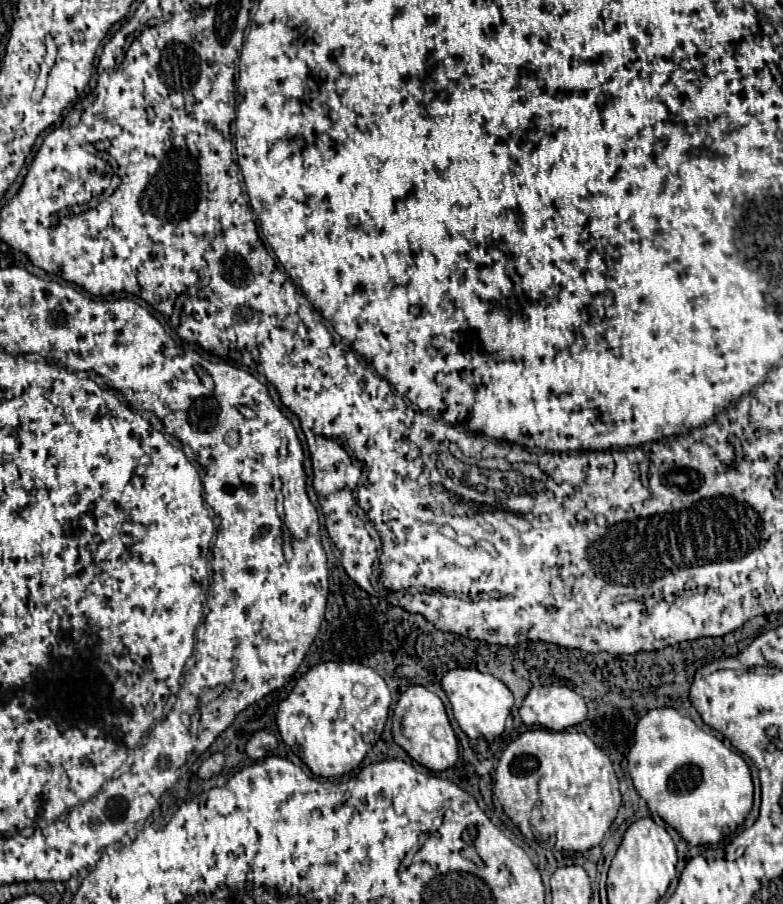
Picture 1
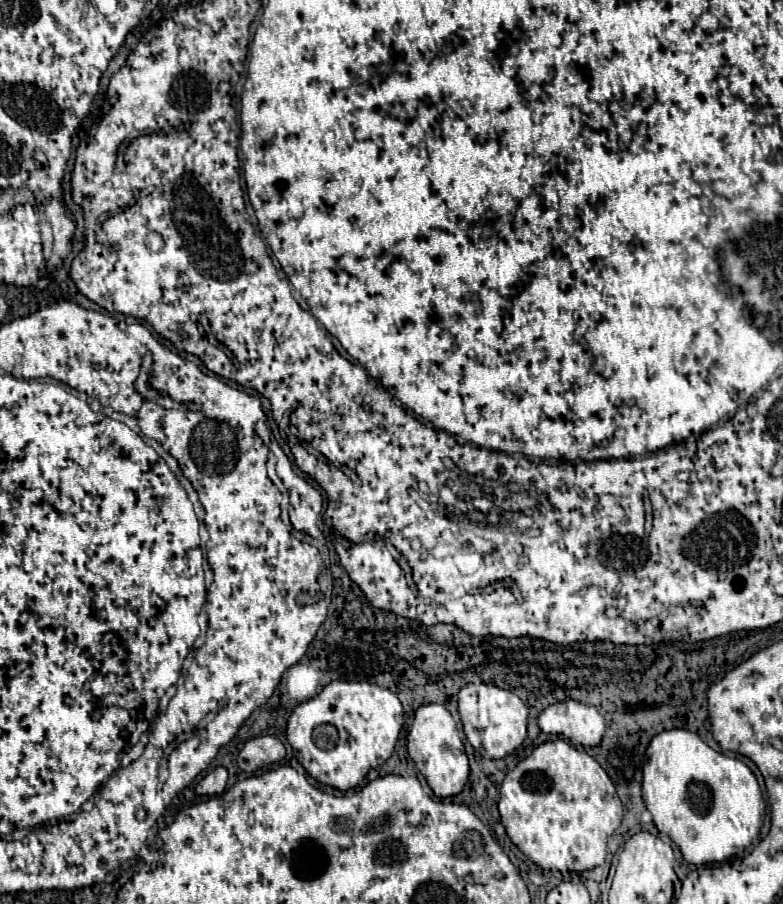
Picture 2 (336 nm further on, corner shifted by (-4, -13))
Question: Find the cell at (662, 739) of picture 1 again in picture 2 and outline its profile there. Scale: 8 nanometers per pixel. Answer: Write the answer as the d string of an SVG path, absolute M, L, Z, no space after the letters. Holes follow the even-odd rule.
M671 729L655 735L647 747L647 761L643 765L643 803L653 815L653 823L661 835L669 835L681 849L683 859L693 865L719 863L727 857L741 855L763 825L765 801L761 797L759 783L751 769L719 751L713 751L697 733L687 729Z

